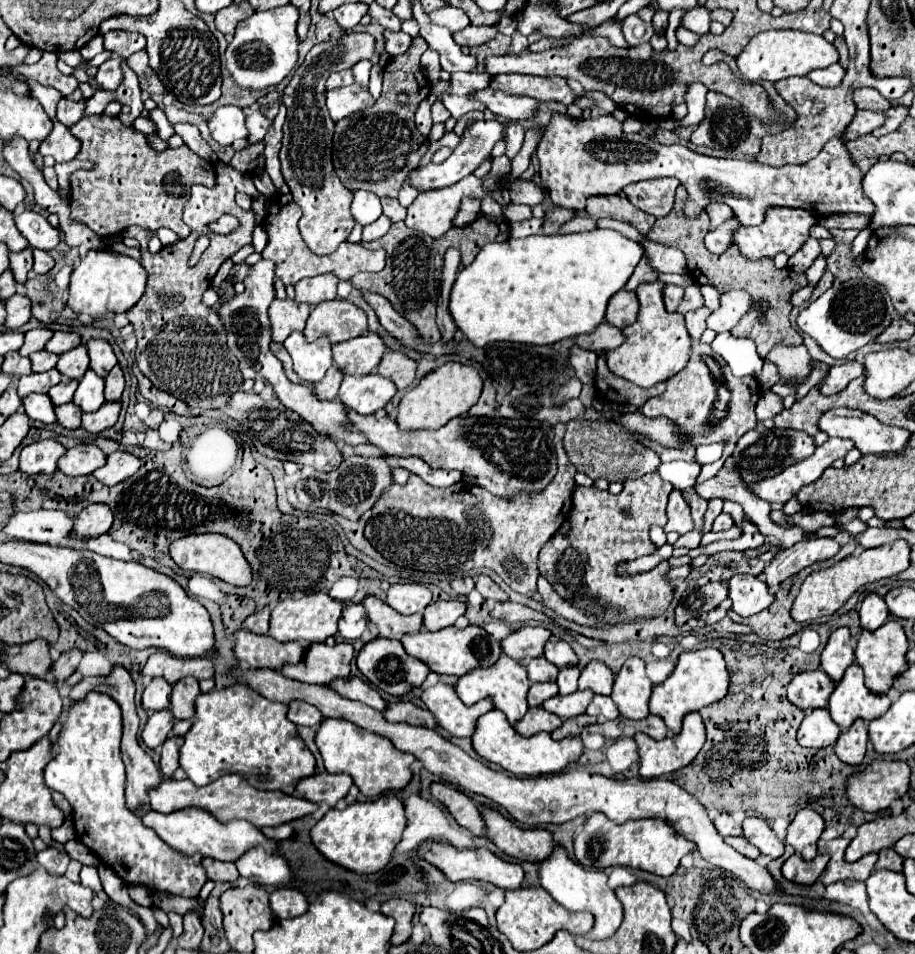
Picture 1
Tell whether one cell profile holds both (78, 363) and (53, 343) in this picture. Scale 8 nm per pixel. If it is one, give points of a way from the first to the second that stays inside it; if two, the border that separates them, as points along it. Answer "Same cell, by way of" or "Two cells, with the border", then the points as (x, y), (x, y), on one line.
Two cells, with the border (59, 355), (65, 354), (66, 352), (68, 352), (68, 350), (71, 350), (72, 348), (77, 348), (78, 346), (80, 346), (80, 344), (83, 343)

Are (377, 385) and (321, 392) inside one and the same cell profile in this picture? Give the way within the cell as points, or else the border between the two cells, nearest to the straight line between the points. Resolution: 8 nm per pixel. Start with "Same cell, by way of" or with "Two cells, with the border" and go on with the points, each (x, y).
Two cells, with the border (338, 397), (338, 392), (340, 386), (342, 385), (344, 373)

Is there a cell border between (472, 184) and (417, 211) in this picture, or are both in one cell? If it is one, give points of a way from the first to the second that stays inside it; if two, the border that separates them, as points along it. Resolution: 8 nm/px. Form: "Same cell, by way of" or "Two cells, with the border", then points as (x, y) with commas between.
Same cell, by way of (432, 203)

